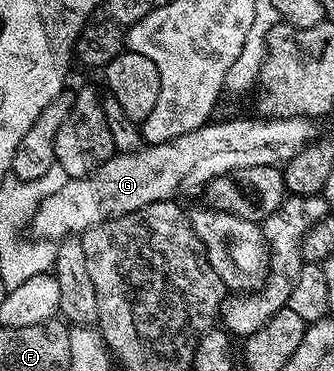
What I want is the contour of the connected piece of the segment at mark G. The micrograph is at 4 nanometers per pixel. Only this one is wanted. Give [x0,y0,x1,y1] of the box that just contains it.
[30,117,316,242]

